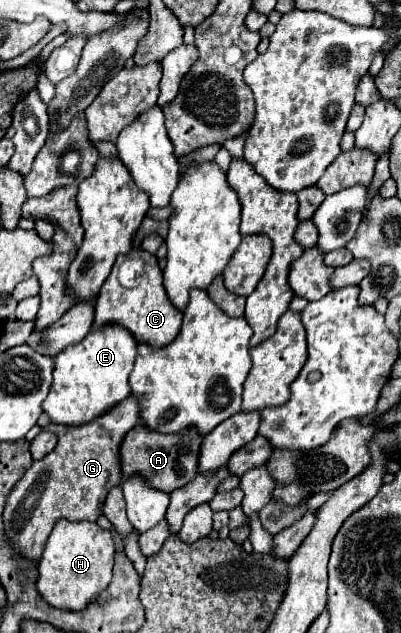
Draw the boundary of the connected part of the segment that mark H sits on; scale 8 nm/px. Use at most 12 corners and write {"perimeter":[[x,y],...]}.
{"perimeter":[[57,521],[39,561],[39,595],[81,611],[111,581],[113,537]]}

